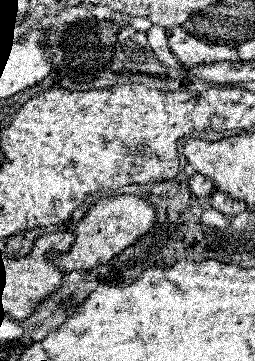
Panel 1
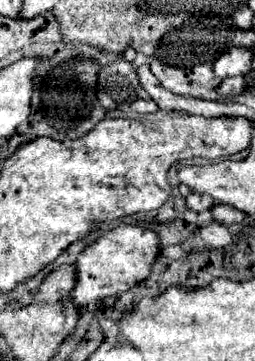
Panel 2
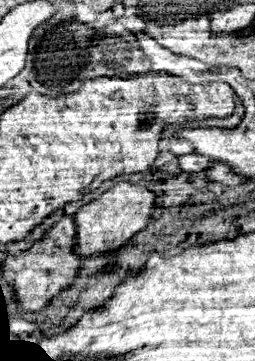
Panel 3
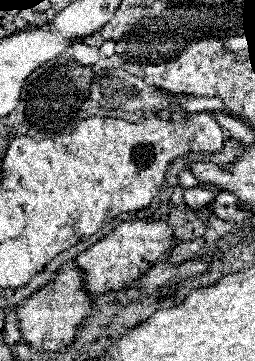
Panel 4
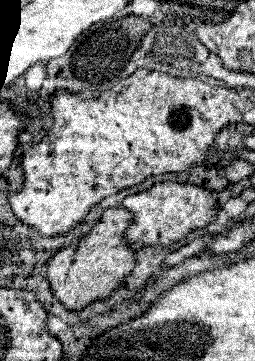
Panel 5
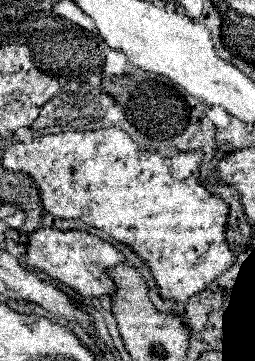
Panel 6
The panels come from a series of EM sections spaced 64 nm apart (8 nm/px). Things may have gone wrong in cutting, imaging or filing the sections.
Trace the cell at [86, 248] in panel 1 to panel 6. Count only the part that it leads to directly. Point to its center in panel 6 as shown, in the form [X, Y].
[79, 260]

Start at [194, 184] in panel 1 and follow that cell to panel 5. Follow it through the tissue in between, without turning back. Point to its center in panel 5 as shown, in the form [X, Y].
[238, 169]

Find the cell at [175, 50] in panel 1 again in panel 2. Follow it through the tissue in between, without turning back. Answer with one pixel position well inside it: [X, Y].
[199, 82]

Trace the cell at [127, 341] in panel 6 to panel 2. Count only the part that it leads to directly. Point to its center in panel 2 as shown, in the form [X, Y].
[34, 335]

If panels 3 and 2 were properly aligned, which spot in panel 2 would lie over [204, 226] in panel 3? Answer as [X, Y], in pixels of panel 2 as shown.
[219, 270]

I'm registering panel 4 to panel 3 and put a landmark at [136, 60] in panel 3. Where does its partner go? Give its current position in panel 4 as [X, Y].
[131, 97]

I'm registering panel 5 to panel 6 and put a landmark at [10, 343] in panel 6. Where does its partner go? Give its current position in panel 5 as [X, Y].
[241, 301]

